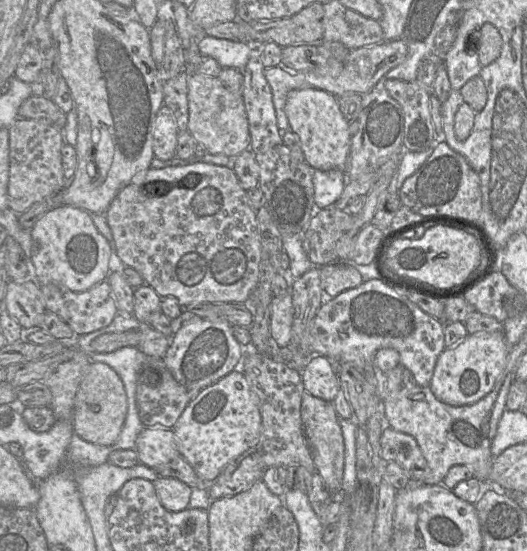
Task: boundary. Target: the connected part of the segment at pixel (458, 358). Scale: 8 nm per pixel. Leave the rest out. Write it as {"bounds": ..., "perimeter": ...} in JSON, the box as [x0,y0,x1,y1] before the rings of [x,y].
{"bounds":[429,332,509,406],"perimeter":[[[504,332],[468,334],[453,347],[439,355],[429,388],[441,402],[462,406],[476,403],[494,387],[506,365],[509,346]]]}

